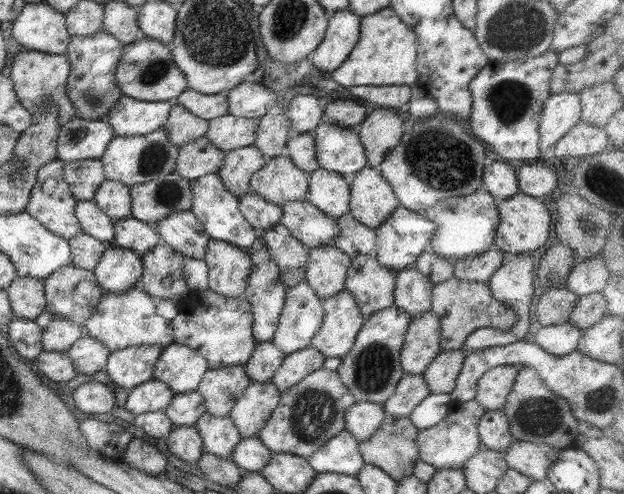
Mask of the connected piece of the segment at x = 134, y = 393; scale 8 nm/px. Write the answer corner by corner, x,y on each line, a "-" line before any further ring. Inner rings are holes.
150,379
133,387
124,403
124,409
132,415
163,410
173,398
170,388
161,381

